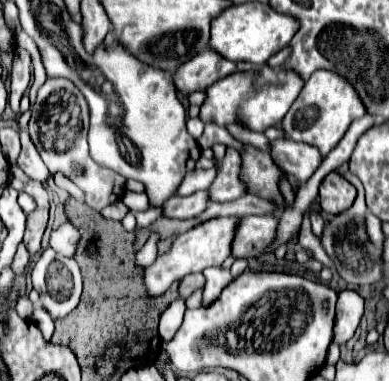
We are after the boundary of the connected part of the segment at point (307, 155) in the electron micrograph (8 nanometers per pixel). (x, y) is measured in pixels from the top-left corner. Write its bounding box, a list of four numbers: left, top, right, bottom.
[271,139,323,183]

